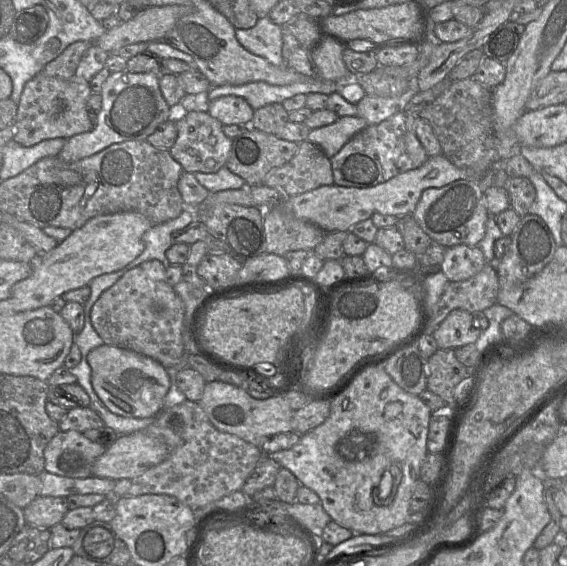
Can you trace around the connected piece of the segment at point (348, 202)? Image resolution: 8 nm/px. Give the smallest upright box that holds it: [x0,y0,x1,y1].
[285,154,470,233]

